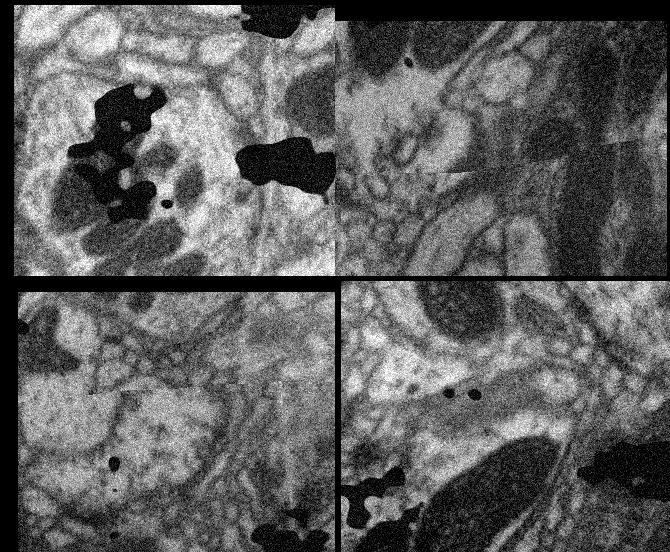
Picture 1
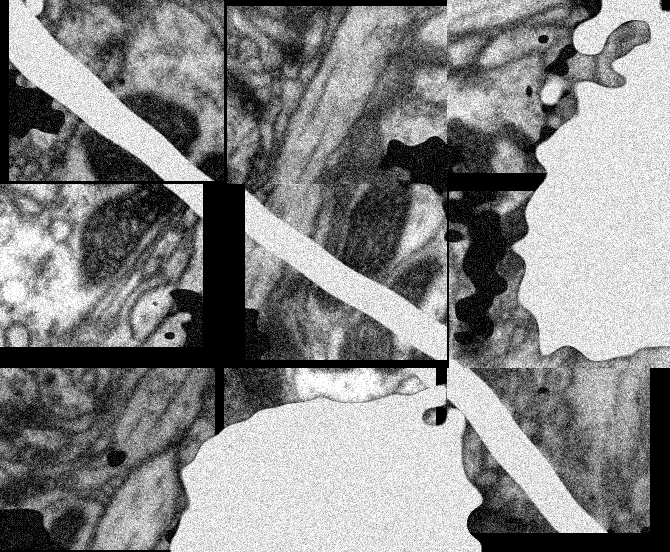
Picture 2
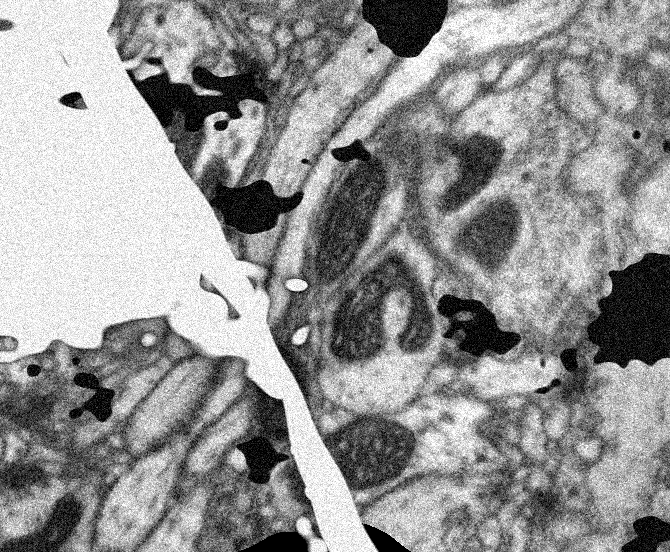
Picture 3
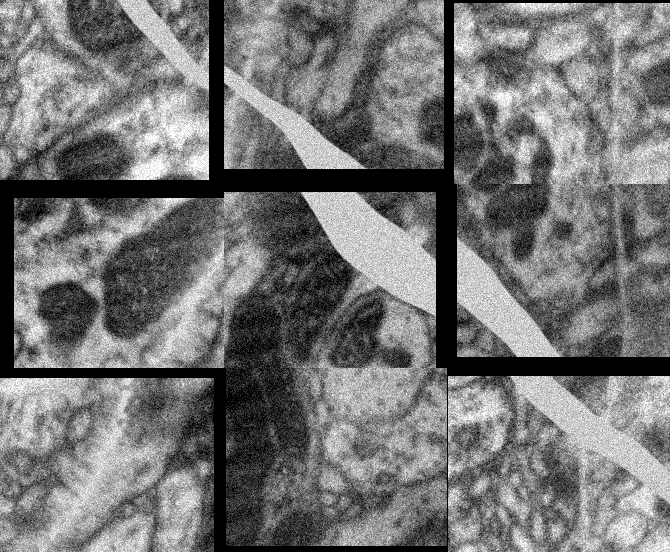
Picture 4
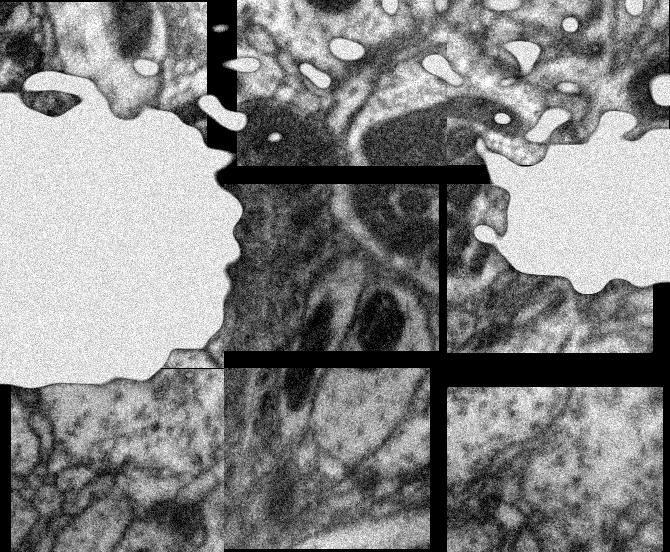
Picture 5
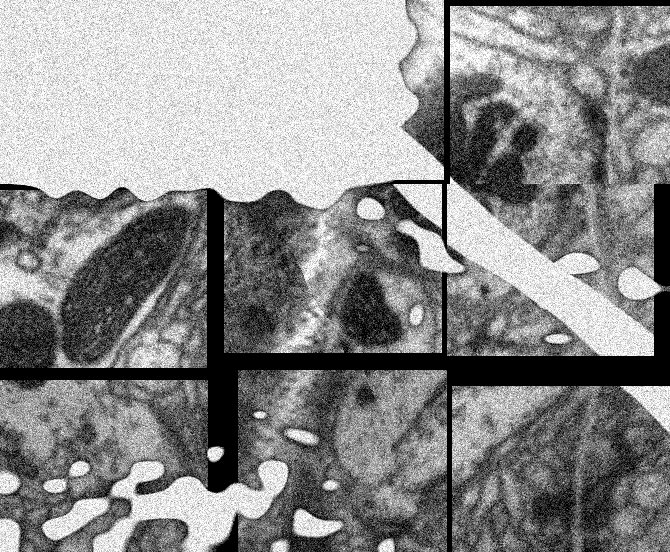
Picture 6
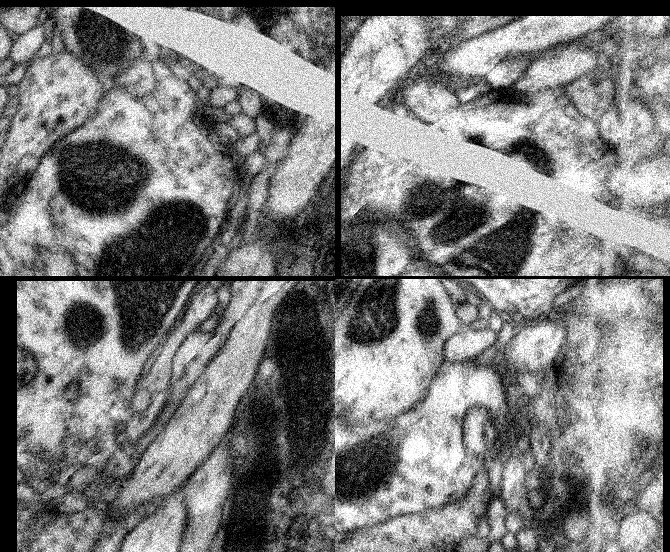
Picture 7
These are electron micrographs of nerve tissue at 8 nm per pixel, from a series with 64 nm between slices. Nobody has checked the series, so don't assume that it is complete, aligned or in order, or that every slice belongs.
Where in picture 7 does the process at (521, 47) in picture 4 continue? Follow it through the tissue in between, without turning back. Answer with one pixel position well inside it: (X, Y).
(503, 74)

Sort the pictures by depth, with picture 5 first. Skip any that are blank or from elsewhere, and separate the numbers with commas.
5, 6, 1, 4, 7, 2, 3

